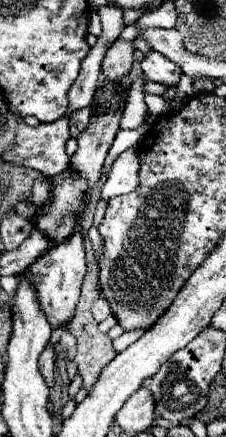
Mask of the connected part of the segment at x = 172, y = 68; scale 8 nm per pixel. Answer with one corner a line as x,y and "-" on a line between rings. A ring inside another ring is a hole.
153,49
147,51
141,61
141,69
149,81
159,81
169,87
179,83
181,69
173,61
169,61
165,55
161,55
159,51
153,51

